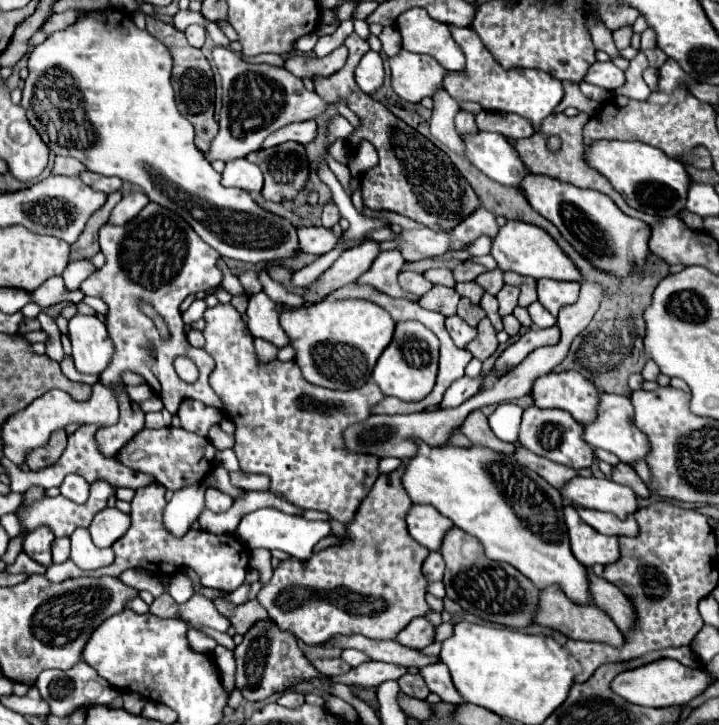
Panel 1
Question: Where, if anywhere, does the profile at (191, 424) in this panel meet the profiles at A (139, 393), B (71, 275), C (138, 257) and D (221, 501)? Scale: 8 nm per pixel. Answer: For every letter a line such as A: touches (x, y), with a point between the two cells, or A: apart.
A: apart
B: apart
C: touches (199, 401)
D: apart

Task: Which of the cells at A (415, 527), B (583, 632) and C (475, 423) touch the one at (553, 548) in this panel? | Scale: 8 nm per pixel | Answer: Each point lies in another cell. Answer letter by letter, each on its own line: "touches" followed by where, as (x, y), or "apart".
A: touches (437, 511)
B: touches (566, 595)
C: touches (492, 449)

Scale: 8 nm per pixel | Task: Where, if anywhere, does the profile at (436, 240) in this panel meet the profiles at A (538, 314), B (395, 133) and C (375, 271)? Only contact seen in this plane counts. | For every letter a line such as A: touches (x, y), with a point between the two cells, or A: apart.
A: apart
B: touches (436, 229)
C: touches (398, 250)

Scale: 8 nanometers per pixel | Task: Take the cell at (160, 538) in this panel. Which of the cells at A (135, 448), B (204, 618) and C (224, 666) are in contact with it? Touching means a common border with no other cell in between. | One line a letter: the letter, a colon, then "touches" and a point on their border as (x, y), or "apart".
A: touches (161, 483)
B: touches (196, 572)
C: apart

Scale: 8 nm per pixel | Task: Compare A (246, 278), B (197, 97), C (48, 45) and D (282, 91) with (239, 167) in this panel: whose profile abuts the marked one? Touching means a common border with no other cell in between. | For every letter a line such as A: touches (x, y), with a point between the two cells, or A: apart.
A: apart
B: apart
C: touches (231, 186)
D: touches (235, 158)

